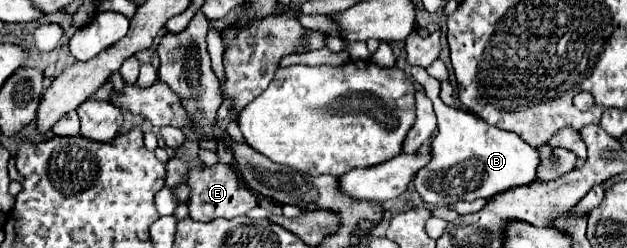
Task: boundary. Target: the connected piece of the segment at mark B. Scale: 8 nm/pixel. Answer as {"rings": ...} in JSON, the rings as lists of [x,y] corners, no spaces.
{"rings":[[[412,67],[412,77],[422,85],[426,95],[434,103],[436,117],[442,119],[442,131],[438,131],[436,139],[432,139],[430,153],[432,161],[424,165],[414,177],[414,187],[424,203],[430,207],[438,205],[452,205],[460,199],[474,201],[474,199],[490,199],[504,189],[512,189],[518,185],[528,185],[536,179],[538,167],[538,153],[530,147],[522,137],[512,131],[490,127],[488,123],[480,121],[468,111],[456,109],[446,105],[440,99],[440,83],[438,79],[430,77],[424,67]]]}

